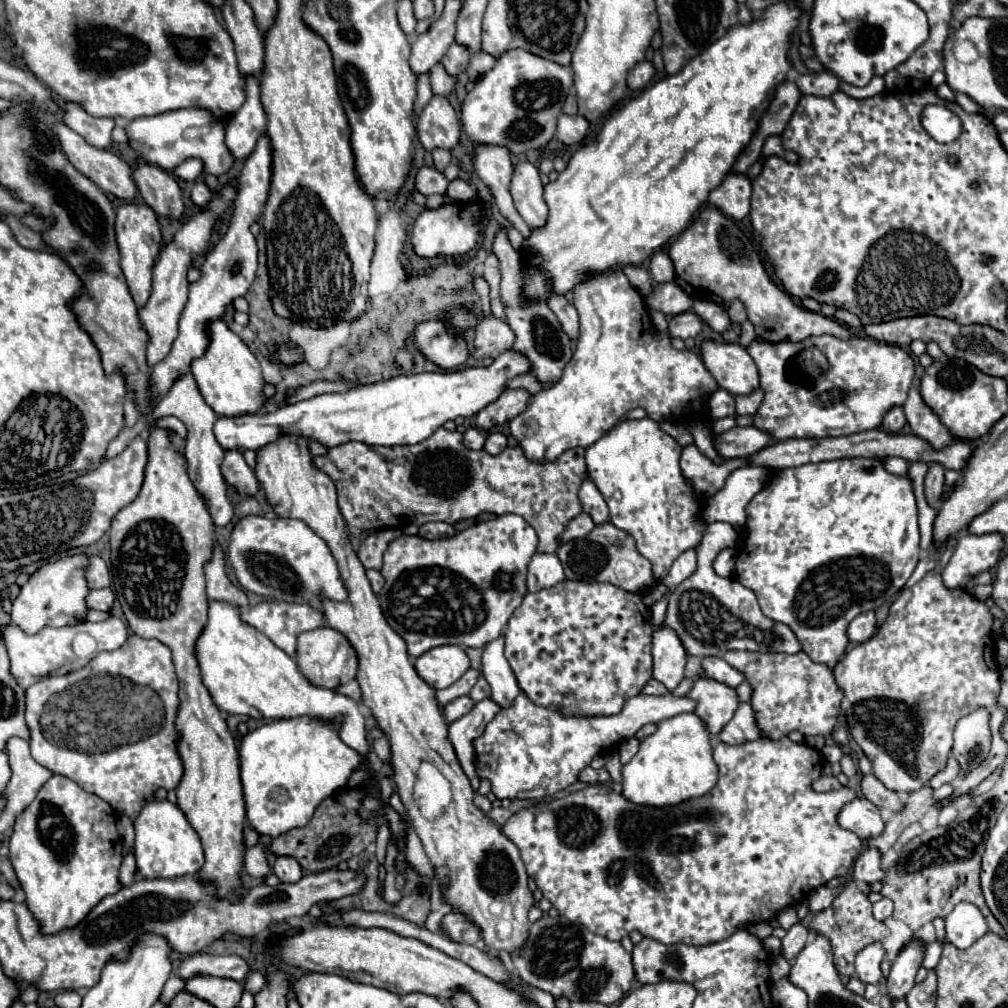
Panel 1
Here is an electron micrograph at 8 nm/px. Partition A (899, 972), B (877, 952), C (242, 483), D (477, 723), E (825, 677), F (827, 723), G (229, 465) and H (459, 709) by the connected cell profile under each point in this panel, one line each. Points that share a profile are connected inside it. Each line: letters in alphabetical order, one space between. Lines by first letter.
A
B
C G
D
E F
H

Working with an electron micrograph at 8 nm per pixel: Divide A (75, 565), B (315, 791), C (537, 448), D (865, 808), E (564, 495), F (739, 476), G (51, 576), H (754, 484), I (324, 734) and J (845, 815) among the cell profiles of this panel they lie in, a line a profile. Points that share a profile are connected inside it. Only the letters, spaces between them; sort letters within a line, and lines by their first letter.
A G
B I
C
D J
E
F H

